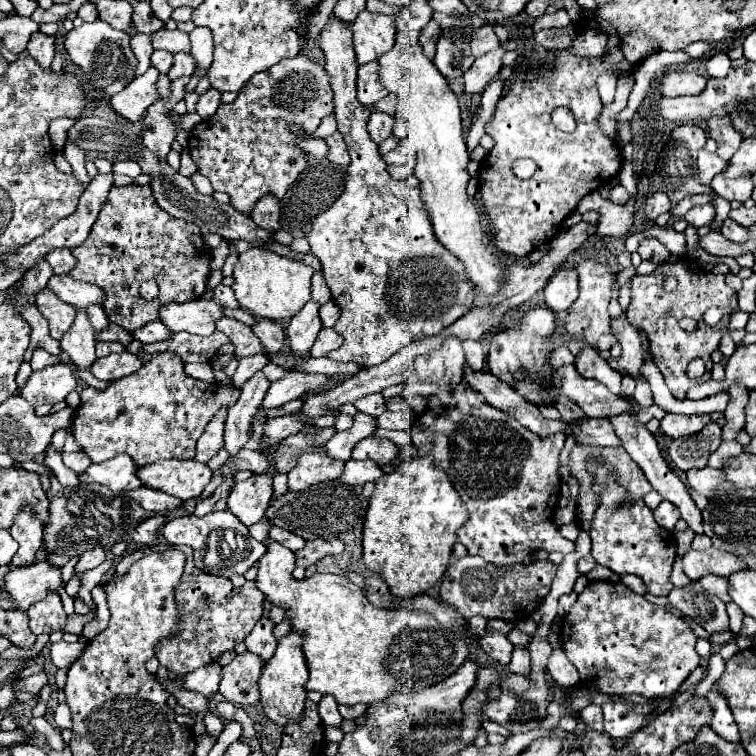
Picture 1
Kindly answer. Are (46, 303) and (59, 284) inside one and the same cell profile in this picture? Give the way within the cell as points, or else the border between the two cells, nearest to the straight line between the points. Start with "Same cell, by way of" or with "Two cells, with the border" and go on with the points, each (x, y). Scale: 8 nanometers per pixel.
Two cells, with the border (46, 289), (52, 291), (52, 294), (55, 294), (56, 298), (61, 299), (61, 301), (64, 301), (65, 303), (74, 305), (76, 308)

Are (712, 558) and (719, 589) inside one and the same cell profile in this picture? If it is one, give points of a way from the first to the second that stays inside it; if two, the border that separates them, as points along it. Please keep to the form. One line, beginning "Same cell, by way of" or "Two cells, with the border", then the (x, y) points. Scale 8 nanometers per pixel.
Two cells, with the border (698, 581), (701, 580), (703, 577), (706, 577), (707, 575), (716, 575), (728, 578)

